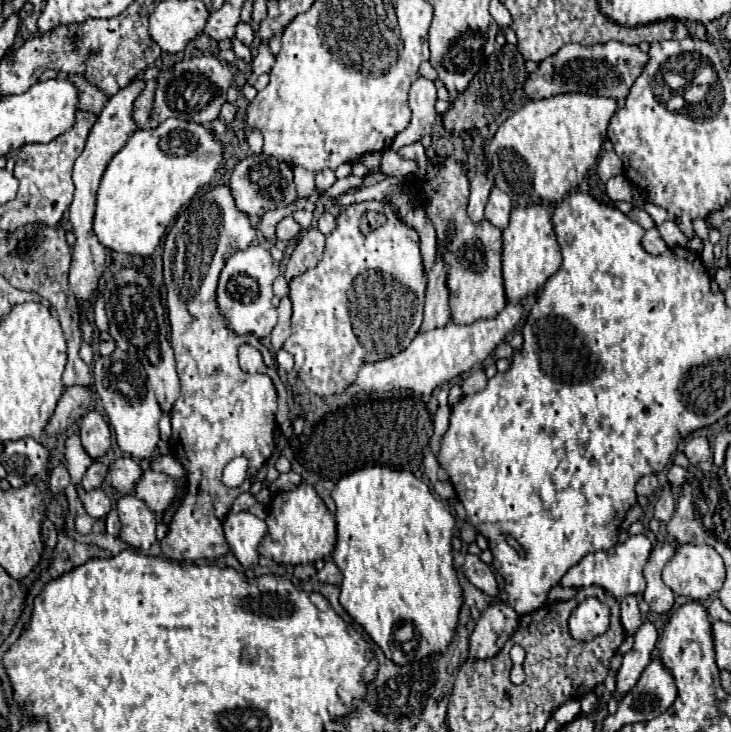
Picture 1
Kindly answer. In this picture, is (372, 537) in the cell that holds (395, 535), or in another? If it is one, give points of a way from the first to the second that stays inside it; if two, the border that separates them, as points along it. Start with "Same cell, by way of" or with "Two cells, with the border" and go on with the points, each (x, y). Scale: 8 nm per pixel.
Same cell, by way of (383, 538)

